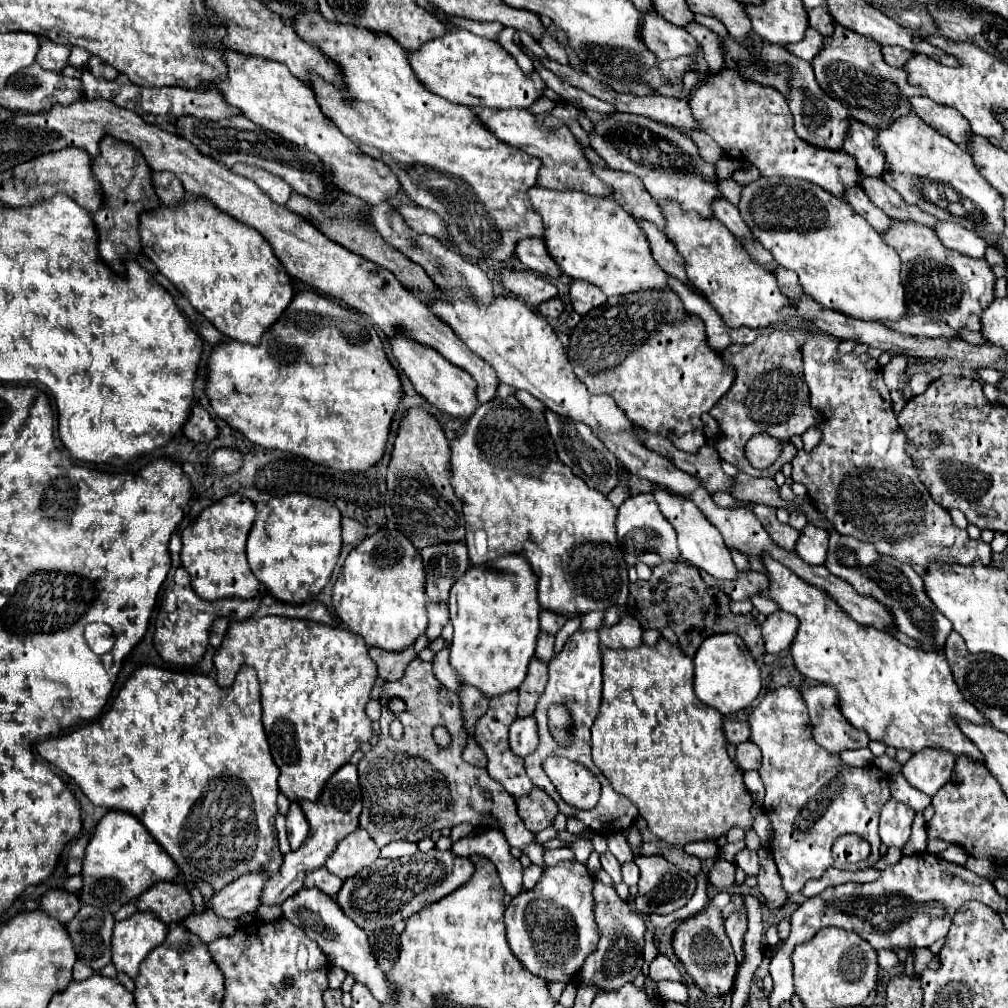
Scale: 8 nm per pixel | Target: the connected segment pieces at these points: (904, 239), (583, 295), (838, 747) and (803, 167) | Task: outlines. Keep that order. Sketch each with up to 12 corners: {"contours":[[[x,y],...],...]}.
{"contours":[[[893,222],[913,314],[981,332],[995,300],[985,260],[935,230]],[[583,280],[571,284],[571,304],[581,316],[607,302],[607,296]],[[829,686],[799,688],[813,738],[829,754],[863,748],[869,736],[837,712]],[[741,72],[707,76],[693,118],[763,178],[841,200],[861,186],[847,152],[793,130],[785,96]]]}

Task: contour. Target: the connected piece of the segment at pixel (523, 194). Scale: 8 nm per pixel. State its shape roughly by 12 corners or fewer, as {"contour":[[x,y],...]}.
{"contour":[[303,12],[319,106],[465,258],[543,238],[541,160],[429,92],[391,36]]}

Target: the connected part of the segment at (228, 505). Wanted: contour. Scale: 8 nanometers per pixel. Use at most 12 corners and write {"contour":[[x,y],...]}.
{"contour":[[231,494],[181,534],[203,600],[259,592],[245,542],[257,510]]}

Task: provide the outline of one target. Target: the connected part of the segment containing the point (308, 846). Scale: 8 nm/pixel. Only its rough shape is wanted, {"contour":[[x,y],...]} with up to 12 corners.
{"contour":[[357,766],[317,802],[299,800],[309,836],[285,854],[261,904],[283,904],[359,826]]}

